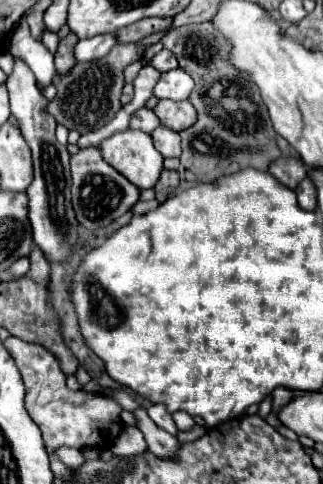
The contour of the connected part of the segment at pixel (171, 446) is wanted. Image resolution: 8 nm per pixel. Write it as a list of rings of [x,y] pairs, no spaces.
[[[144,408],[136,410],[136,412],[134,412],[134,418],[136,418],[136,428],[144,434],[150,452],[154,452],[156,456],[166,456],[166,458],[170,458],[170,456],[176,454],[176,450],[178,450],[178,446],[180,446],[180,442],[176,440],[176,436],[172,436],[172,434],[164,432],[162,428],[158,428],[158,426],[148,418],[148,414],[146,414]]]

